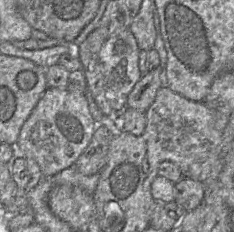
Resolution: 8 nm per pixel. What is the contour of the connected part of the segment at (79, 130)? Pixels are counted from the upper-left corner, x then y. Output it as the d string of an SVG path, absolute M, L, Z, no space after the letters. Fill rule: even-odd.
M47 87L22 126L16 149L25 158L35 160L44 177L51 177L77 161L89 145L96 126L85 93Z

